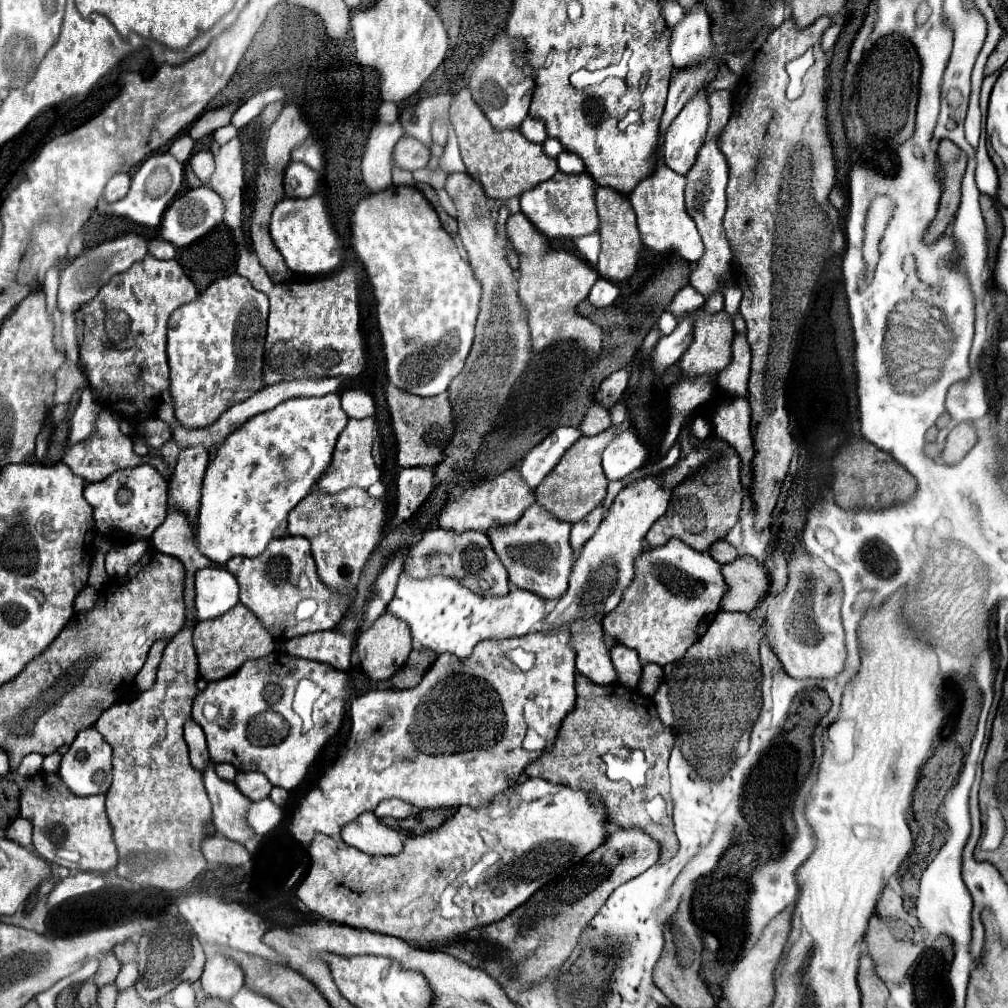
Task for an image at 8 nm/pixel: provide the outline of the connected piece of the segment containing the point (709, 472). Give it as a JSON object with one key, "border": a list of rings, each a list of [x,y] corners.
{"border":[[[689,423],[683,425],[679,441],[681,441],[681,457],[687,455],[691,447],[709,447],[709,449],[721,451],[721,457],[715,463],[711,463],[707,469],[703,469],[701,473],[685,479],[683,485],[675,487],[673,501],[677,505],[669,505],[667,515],[663,515],[663,519],[659,519],[655,527],[651,527],[651,531],[647,533],[647,545],[655,549],[675,537],[675,539],[681,539],[685,545],[689,545],[695,551],[707,551],[715,541],[723,539],[739,519],[741,501],[743,501],[743,489],[739,481],[739,461],[741,459],[733,447],[725,445],[717,437],[709,437],[705,441],[695,439],[689,433]]]}

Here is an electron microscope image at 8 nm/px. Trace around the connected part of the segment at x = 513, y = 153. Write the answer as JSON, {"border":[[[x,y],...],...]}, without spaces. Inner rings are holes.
{"border":[[[461,89],[449,107],[451,123],[459,137],[461,155],[467,167],[467,173],[477,179],[483,185],[483,191],[491,199],[509,201],[513,197],[519,197],[521,193],[537,187],[545,179],[551,179],[559,167],[555,157],[547,157],[543,153],[541,143],[527,141],[519,129],[495,129],[485,113],[479,109],[479,105],[473,101],[469,89]]]}

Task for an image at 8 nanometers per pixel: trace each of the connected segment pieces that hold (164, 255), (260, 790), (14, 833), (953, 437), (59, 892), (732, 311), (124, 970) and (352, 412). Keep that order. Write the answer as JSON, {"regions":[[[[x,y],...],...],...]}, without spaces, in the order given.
{"regions":[[[[153,239],[153,241],[149,241],[149,253],[157,259],[173,259],[175,257],[175,245],[171,245],[163,239]]],[[[237,773],[235,785],[241,787],[241,791],[249,799],[253,799],[253,801],[269,797],[269,791],[273,789],[273,785],[269,783],[269,779],[265,775],[261,775],[261,773]]],[[[17,817],[11,827],[7,829],[7,839],[23,845],[23,847],[29,847],[31,845],[31,833],[33,833],[33,825],[29,819],[25,817]]],[[[959,423],[951,429],[945,449],[943,449],[943,461],[945,463],[957,463],[969,449],[977,443],[977,429],[973,423]]],[[[77,873],[77,875],[69,875],[67,879],[59,881],[55,885],[55,889],[49,895],[49,905],[59,905],[71,897],[79,897],[85,893],[93,893],[99,891],[101,887],[105,887],[105,877],[103,873]]],[[[729,285],[725,291],[725,311],[729,317],[735,317],[739,313],[739,303],[741,303],[741,291],[737,285]]],[[[129,961],[129,963],[125,963],[121,967],[121,971],[119,971],[117,979],[115,979],[115,985],[123,991],[123,989],[131,987],[135,983],[135,979],[137,979],[137,963],[135,961]]],[[[347,389],[341,393],[341,407],[353,419],[363,419],[375,413],[373,397],[363,389]]]]}

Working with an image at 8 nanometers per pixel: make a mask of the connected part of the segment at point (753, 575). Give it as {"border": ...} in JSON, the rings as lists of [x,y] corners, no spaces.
{"border":[[[739,557],[723,565],[723,577],[729,585],[721,607],[725,611],[751,613],[769,593],[769,573],[755,557]]]}

